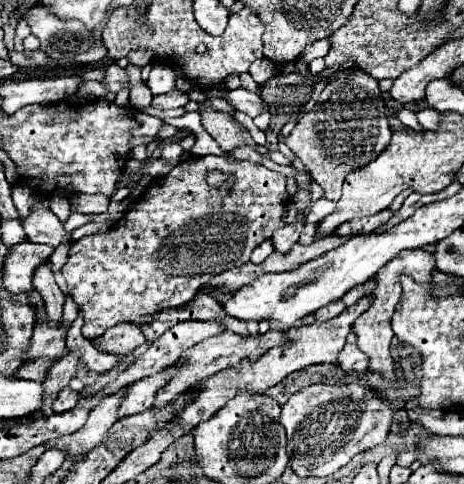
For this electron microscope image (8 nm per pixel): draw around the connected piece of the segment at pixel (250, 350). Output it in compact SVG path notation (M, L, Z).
M224 330L218 336L206 338L204 342L194 346L190 350L190 354L186 354L178 360L178 362L190 362L190 366L186 366L186 370L182 370L182 374L178 374L178 378L174 378L174 382L170 382L170 386L166 386L166 390L158 390L158 398L154 400L154 406L162 406L162 402L170 402L170 398L174 398L174 394L182 394L182 390L188 390L190 386L216 374L218 370L224 370L224 368L238 364L242 358L258 358L266 350L270 350L274 346L286 346L286 344L290 344L290 340L286 338L286 332L280 332L280 330L270 330L266 334L256 334L256 336L250 336L250 334L240 336L230 330Z

